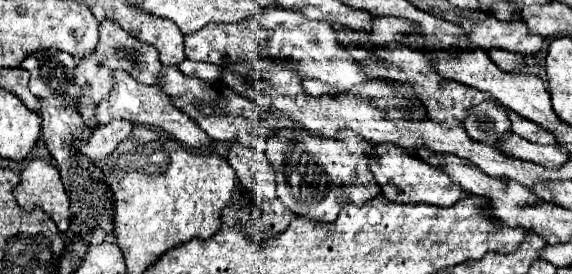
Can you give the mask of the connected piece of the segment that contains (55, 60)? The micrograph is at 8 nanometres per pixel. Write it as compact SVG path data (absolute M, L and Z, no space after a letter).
M38 52L36 56L28 56L22 68L30 70L30 92L40 102L40 116L42 116L42 138L46 148L56 160L56 168L60 170L62 184L70 198L70 212L74 218L82 220L90 230L102 228L106 234L114 234L114 192L110 190L106 178L102 176L102 168L96 166L90 158L86 160L80 156L78 146L74 144L74 134L84 130L84 120L80 116L80 96L82 90L74 82L74 68L76 60L66 52Z

